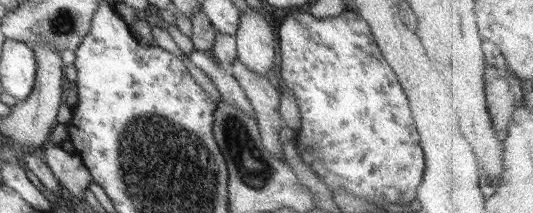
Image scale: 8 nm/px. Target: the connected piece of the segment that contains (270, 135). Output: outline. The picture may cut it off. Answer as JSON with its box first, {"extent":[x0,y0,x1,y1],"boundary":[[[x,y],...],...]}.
{"extent":[229,58,286,159],"boundary":[[[237,58],[229,65],[231,75],[237,80],[243,90],[251,109],[254,111],[258,132],[263,147],[275,159],[283,155],[279,154],[281,143],[278,141],[279,131],[286,127],[277,114],[279,105],[279,93],[277,89],[263,76],[247,69]]]}

